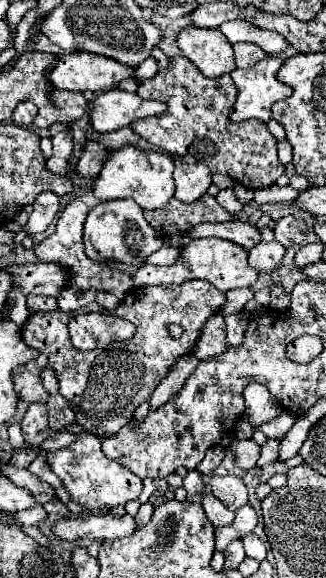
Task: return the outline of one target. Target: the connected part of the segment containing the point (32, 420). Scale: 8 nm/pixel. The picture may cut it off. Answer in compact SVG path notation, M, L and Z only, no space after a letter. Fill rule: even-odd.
M31 404L25 412L21 428L23 428L25 434L39 434L43 428L47 428L47 408L45 408L45 404Z

